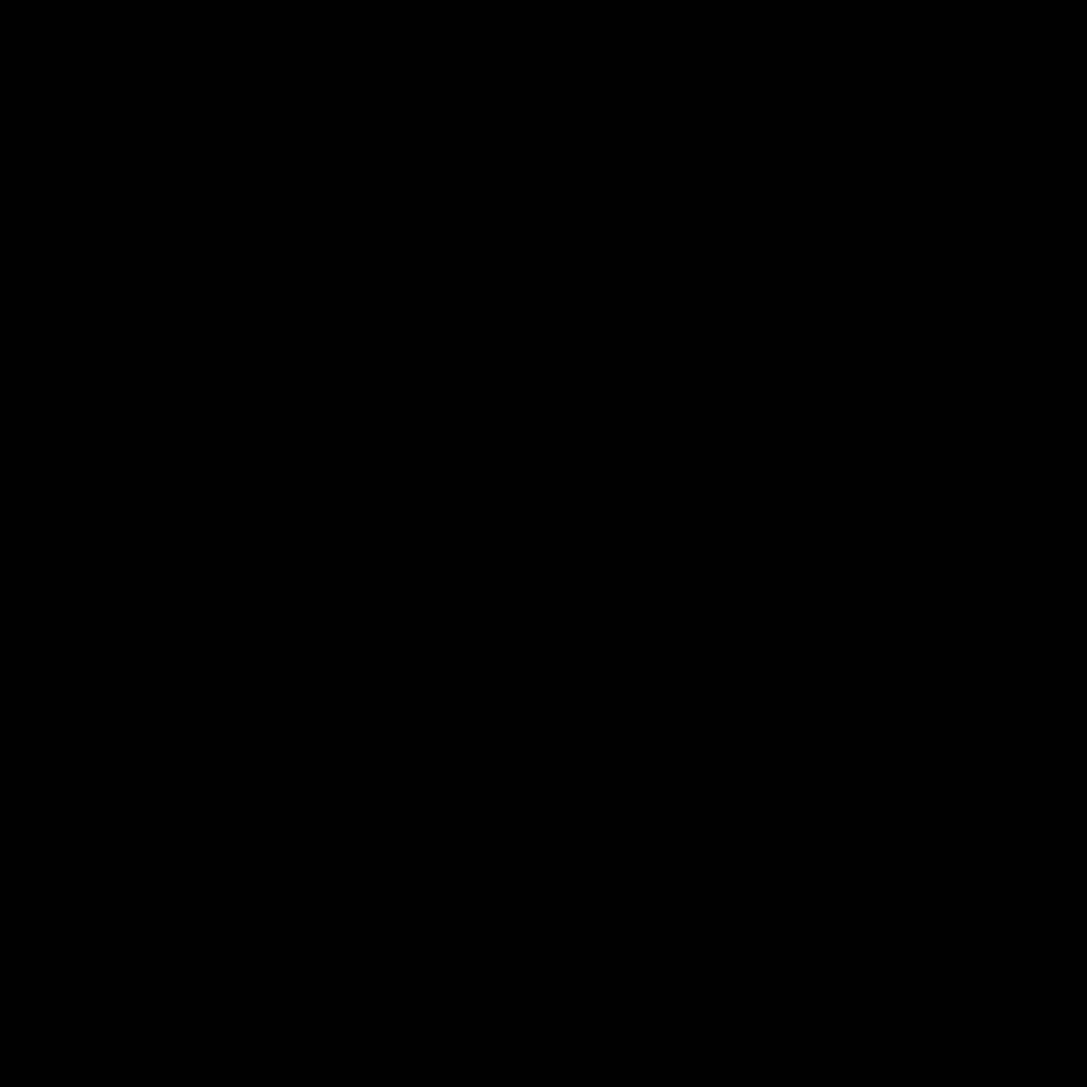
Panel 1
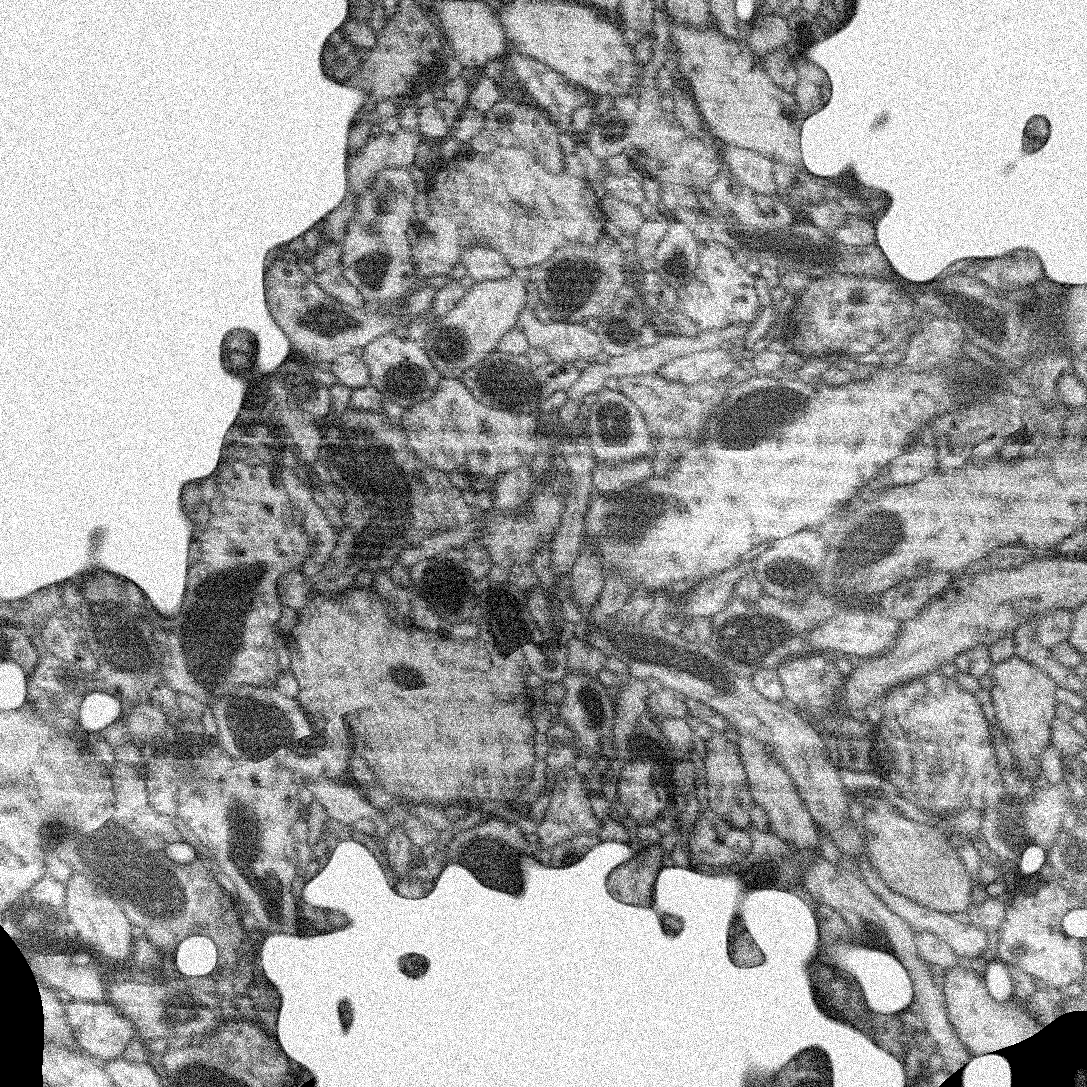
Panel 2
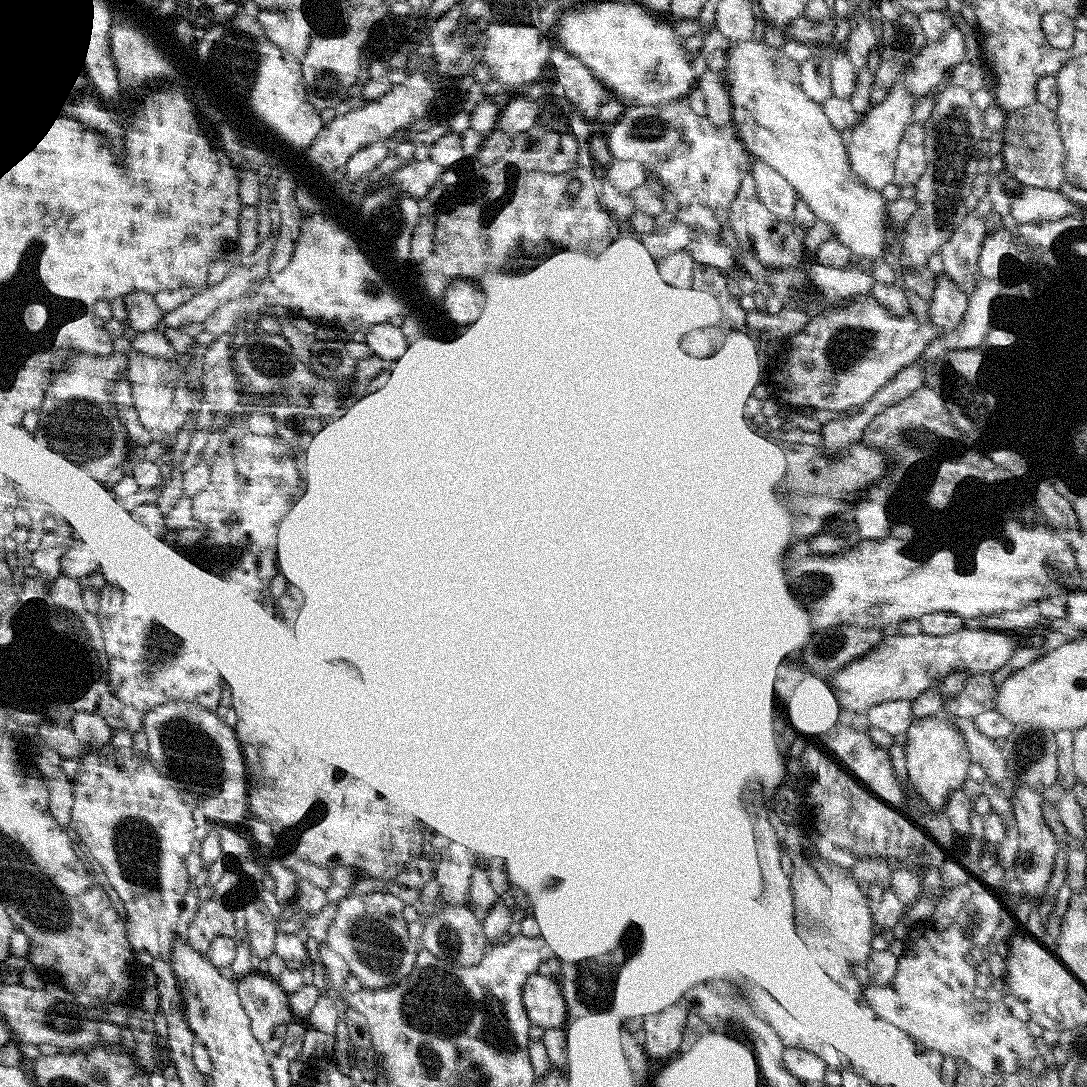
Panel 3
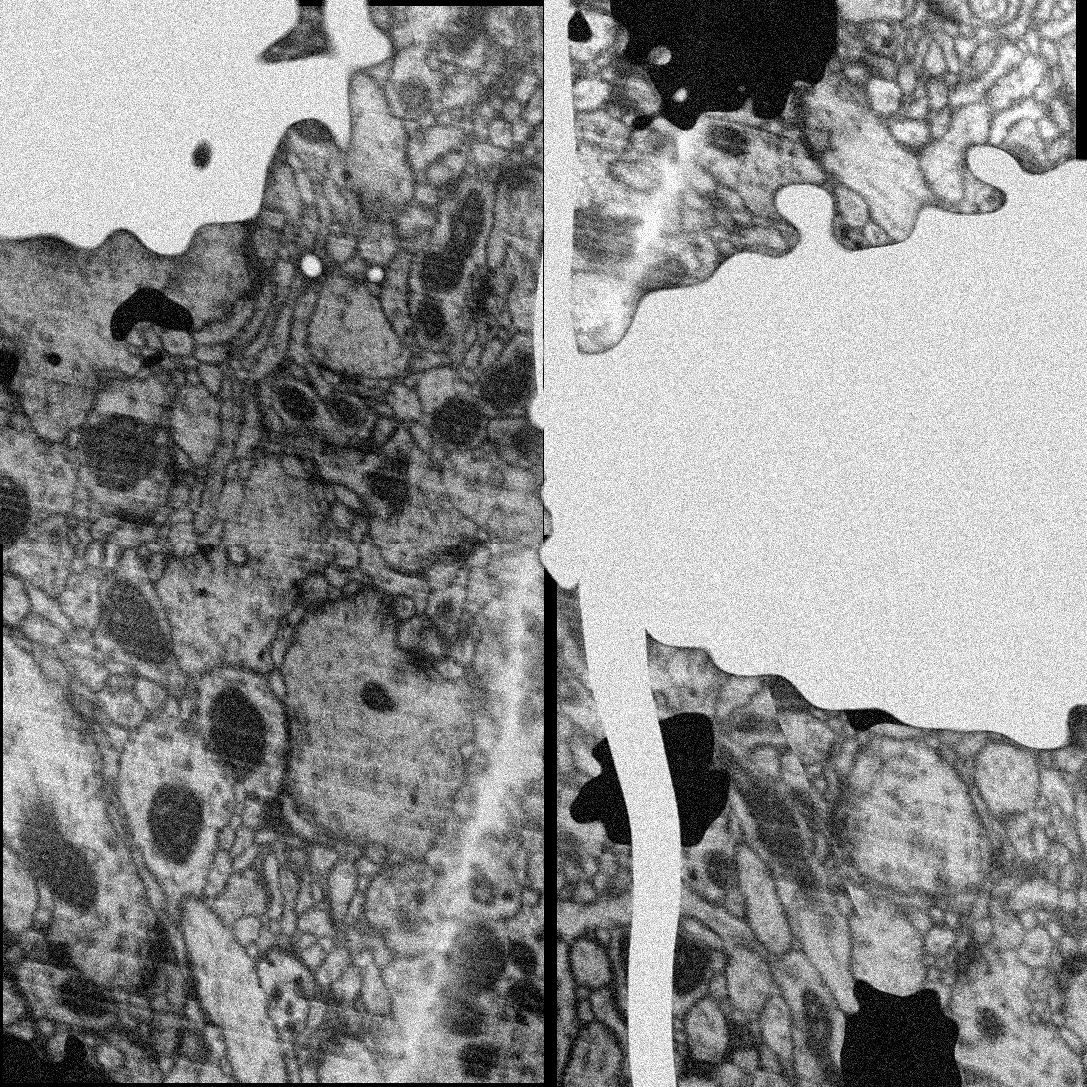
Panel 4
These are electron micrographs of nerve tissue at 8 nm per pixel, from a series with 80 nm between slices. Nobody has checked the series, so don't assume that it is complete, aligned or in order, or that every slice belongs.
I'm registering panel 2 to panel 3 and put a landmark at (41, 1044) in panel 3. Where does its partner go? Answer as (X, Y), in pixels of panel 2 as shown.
(170, 1038)

